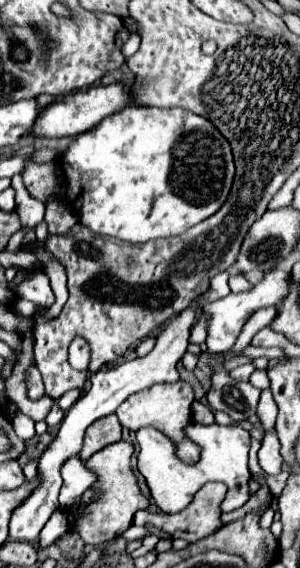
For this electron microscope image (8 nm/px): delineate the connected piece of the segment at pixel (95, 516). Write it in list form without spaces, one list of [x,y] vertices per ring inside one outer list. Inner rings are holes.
[[[125,440],[109,444],[107,448],[95,452],[87,460],[87,468],[97,476],[97,480],[91,484],[91,488],[95,492],[99,492],[99,496],[85,508],[83,516],[79,520],[75,520],[75,528],[77,528],[79,536],[83,538],[83,542],[89,546],[101,546],[105,542],[115,540],[131,526],[135,512],[149,506],[149,500],[145,496],[141,496],[137,480],[131,472],[129,458],[133,454],[133,444],[127,444],[127,446],[129,446],[129,450],[125,450]]]

